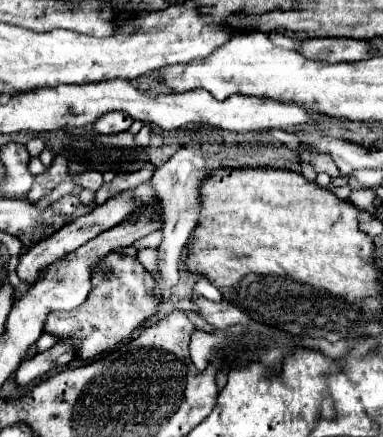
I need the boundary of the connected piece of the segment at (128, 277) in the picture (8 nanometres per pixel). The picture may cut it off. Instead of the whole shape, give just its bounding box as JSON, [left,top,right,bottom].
[45,251,161,361]

